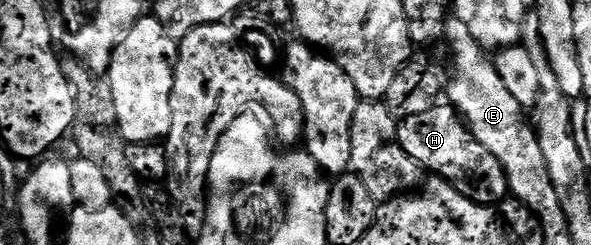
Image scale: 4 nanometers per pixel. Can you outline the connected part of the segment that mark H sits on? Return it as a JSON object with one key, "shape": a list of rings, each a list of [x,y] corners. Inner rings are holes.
{"shape":[[[432,104],[418,116],[399,119],[396,128],[398,144],[406,156],[420,165],[421,171],[443,178],[455,190],[462,192],[462,196],[474,200],[479,206],[499,207],[500,202],[510,194],[502,164],[490,152],[486,152],[482,144],[478,144],[455,109],[451,105],[443,105]]]}

